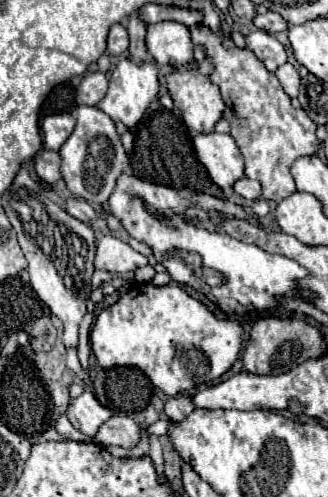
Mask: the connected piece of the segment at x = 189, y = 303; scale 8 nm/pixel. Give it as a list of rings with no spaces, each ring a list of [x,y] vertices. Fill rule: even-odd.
[[[173,282],[167,284],[167,286],[161,286],[161,288],[157,288],[157,286],[153,286],[153,284],[137,284],[133,290],[129,290],[127,294],[123,294],[113,306],[105,308],[105,310],[97,316],[97,320],[95,320],[93,328],[91,328],[91,348],[93,348],[93,354],[95,354],[95,358],[97,358],[97,362],[99,362],[101,368],[135,366],[135,368],[143,370],[143,372],[147,374],[147,378],[149,378],[157,388],[161,388],[167,396],[175,396],[175,394],[181,394],[181,392],[189,392],[189,390],[193,390],[195,386],[201,386],[201,384],[205,384],[205,382],[211,382],[211,380],[215,380],[215,378],[219,378],[221,374],[225,374],[225,372],[233,366],[233,362],[237,360],[239,350],[241,350],[241,342],[243,342],[243,332],[241,332],[241,326],[239,326],[237,320],[233,320],[233,318],[221,318],[221,320],[219,320],[213,312],[207,310],[207,306],[203,306],[201,302],[197,302],[195,298],[191,298],[187,292],[183,292],[183,290],[181,290],[177,284],[173,284]]]

